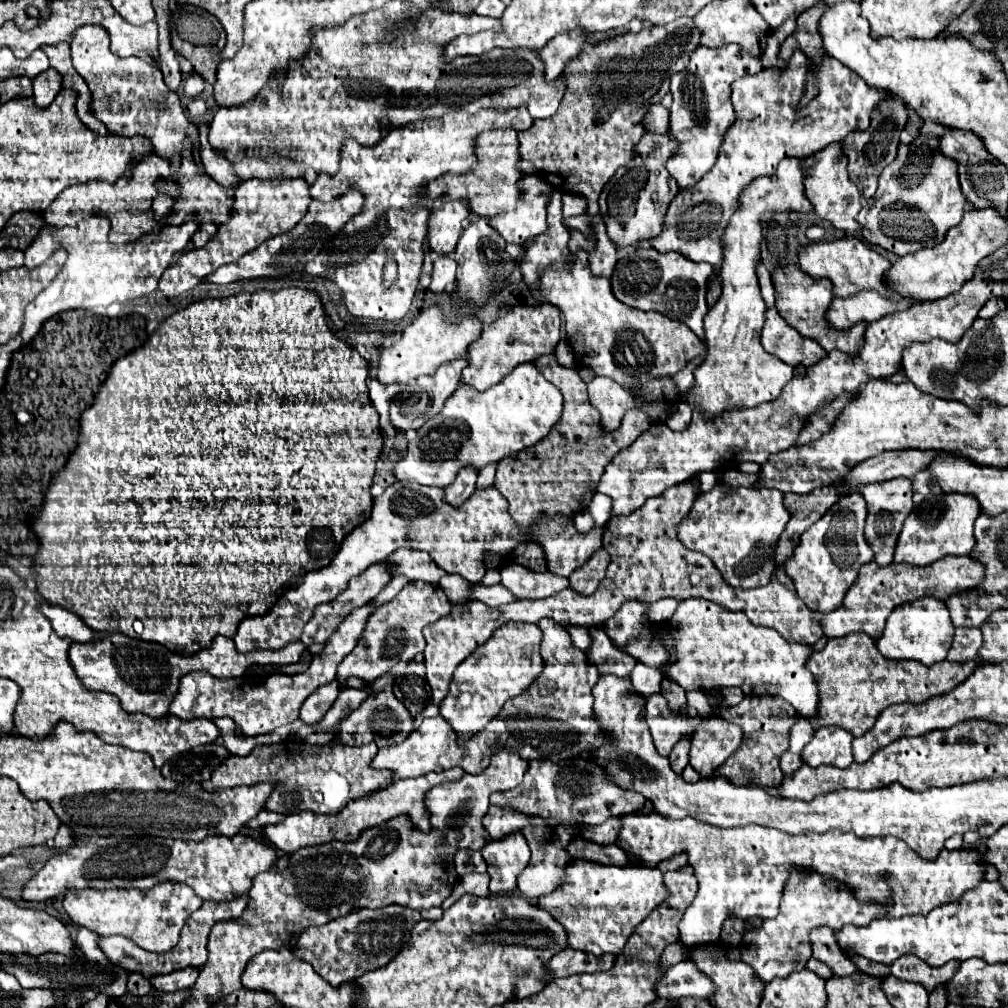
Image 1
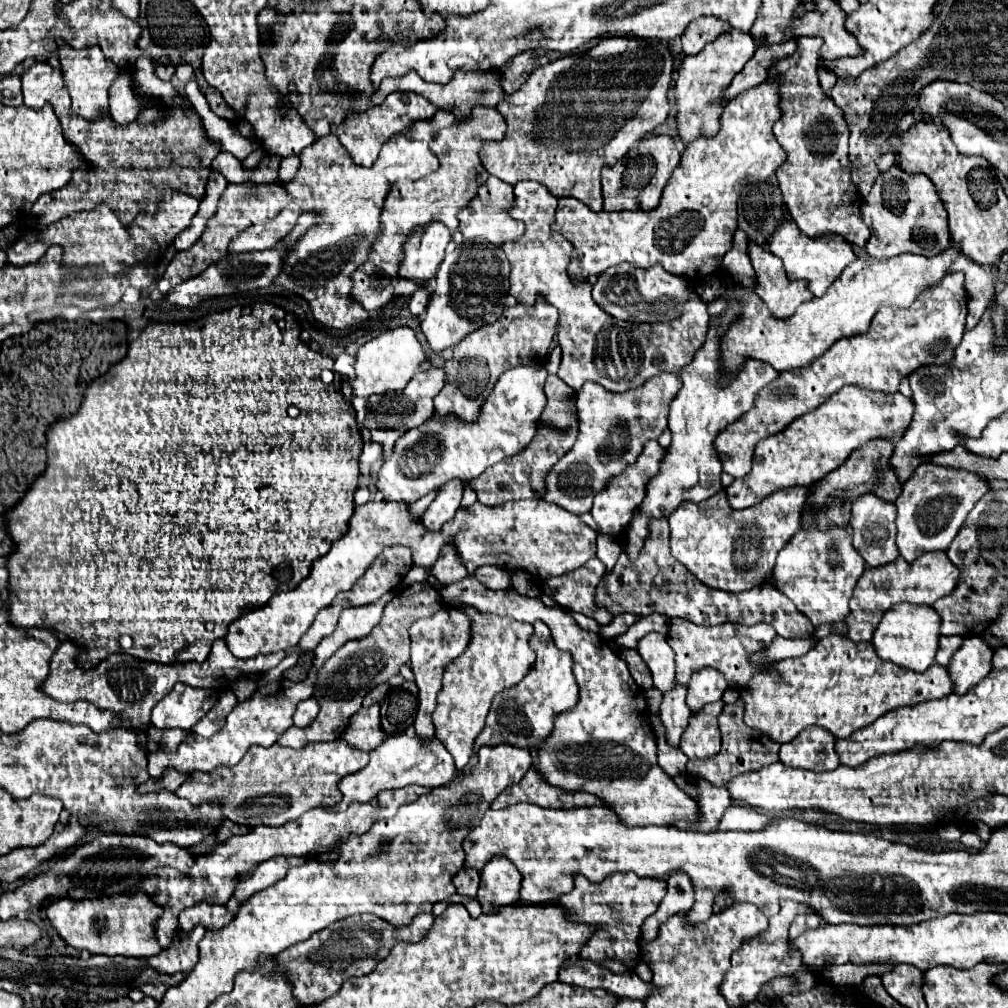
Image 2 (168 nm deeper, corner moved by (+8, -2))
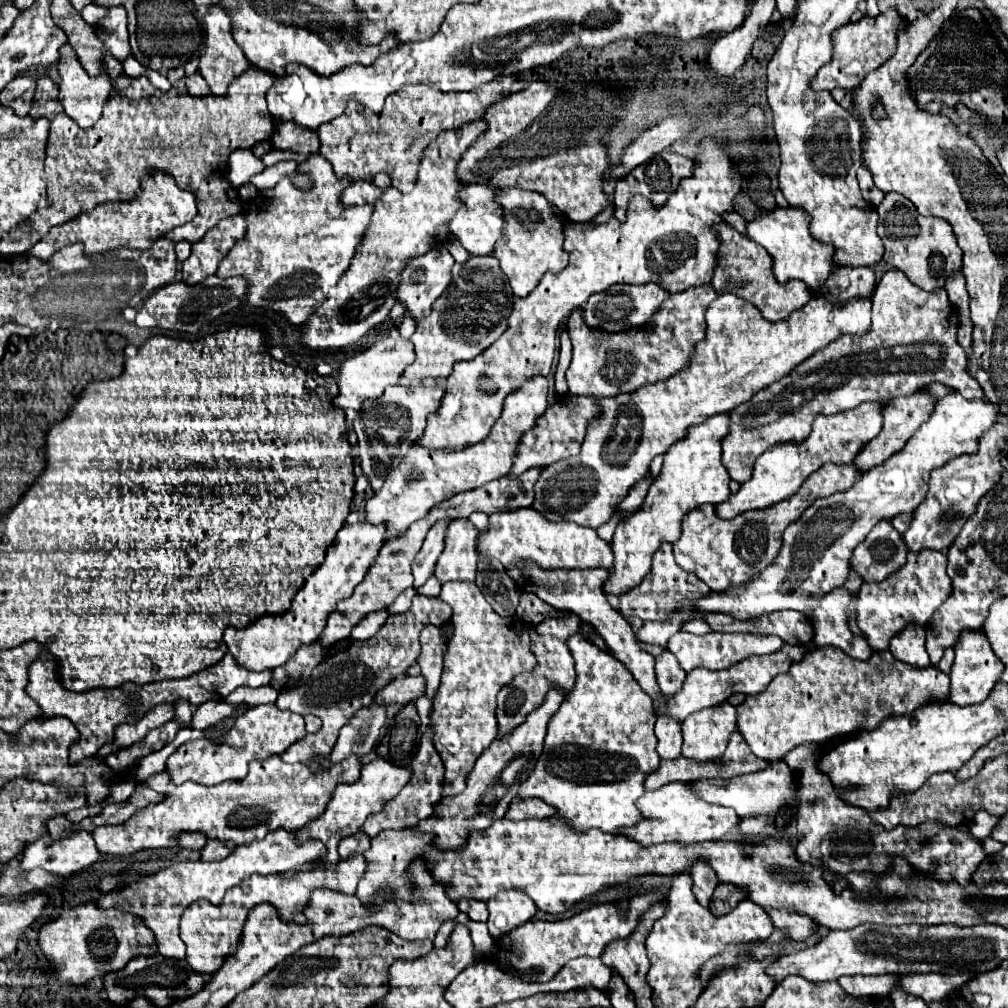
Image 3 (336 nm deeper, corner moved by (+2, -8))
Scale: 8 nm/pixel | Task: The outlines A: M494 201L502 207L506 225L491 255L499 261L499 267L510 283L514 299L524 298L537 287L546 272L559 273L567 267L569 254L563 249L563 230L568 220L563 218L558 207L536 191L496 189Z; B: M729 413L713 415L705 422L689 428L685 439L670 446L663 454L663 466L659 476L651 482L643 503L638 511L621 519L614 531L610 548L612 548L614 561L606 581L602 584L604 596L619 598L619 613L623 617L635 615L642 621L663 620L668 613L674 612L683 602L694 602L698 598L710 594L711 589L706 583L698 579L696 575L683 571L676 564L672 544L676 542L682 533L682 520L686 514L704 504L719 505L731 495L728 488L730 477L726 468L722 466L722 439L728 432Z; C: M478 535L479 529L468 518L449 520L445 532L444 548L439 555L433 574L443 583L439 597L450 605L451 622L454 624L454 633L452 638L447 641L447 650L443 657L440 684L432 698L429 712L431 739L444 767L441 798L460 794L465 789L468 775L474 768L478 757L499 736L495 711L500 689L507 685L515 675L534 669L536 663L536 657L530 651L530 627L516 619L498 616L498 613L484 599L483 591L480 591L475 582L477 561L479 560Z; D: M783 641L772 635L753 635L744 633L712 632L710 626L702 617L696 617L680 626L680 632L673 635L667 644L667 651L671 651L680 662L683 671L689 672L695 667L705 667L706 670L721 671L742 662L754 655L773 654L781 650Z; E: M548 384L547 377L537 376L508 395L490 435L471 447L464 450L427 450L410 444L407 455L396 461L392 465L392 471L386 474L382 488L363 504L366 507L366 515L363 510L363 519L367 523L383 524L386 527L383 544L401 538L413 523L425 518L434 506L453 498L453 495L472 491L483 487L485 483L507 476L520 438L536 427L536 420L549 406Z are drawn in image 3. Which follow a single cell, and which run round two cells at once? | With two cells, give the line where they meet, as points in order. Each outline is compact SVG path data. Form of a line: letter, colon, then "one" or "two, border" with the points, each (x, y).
A: one
B: two, border (671, 544), (665, 542), (652, 555), (650, 571), (637, 586), (627, 590), (619, 598)
C: two, border (474, 582), (454, 580), (446, 581), (443, 584)
D: two, border (680, 632), (686, 631), (698, 635), (711, 632)
E: one

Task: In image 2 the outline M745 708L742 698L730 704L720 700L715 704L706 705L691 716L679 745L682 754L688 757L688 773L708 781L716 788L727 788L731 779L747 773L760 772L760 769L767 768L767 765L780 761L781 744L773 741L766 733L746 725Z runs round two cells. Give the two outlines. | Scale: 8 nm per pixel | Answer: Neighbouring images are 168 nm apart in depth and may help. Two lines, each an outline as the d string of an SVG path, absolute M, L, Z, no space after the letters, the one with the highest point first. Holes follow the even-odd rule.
M739 698L735 703L724 704L718 714L717 725L722 735L721 750L711 760L688 760L687 772L692 776L700 777L716 788L727 788L728 782L736 777L747 773L760 772L760 769L767 768L780 761L779 750L781 744L773 741L766 733L752 729L744 722L746 705L744 700Z
M720 700L706 705L689 719L679 745L688 760L711 760L720 752L722 735L717 718L724 704Z

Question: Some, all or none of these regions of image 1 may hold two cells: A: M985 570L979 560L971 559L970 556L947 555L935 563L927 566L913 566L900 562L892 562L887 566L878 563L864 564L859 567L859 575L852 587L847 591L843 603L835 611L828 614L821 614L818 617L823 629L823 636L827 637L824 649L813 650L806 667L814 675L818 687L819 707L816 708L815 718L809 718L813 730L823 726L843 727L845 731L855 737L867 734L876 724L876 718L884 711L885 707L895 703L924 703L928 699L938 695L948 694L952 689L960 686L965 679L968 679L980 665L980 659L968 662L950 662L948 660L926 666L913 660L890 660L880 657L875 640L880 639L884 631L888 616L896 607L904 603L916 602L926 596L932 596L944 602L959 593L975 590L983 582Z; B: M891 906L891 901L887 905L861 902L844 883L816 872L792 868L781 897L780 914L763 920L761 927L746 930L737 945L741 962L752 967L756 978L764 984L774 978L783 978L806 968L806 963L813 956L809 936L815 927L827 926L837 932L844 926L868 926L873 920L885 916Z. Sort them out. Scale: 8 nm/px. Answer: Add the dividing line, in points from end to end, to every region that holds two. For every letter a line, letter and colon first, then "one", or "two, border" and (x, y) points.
A: two, border (827, 638), (861, 631), (874, 640)
B: one

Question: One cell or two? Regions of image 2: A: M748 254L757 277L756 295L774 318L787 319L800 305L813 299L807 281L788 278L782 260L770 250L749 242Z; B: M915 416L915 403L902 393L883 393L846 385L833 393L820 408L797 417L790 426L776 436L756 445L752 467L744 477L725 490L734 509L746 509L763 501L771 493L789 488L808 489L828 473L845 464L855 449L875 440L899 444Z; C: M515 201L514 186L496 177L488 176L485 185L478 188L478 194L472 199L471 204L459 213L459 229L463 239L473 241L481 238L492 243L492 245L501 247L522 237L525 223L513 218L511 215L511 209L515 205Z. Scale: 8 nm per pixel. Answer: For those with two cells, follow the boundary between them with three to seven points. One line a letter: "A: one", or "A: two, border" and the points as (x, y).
A: one
B: one
C: one

